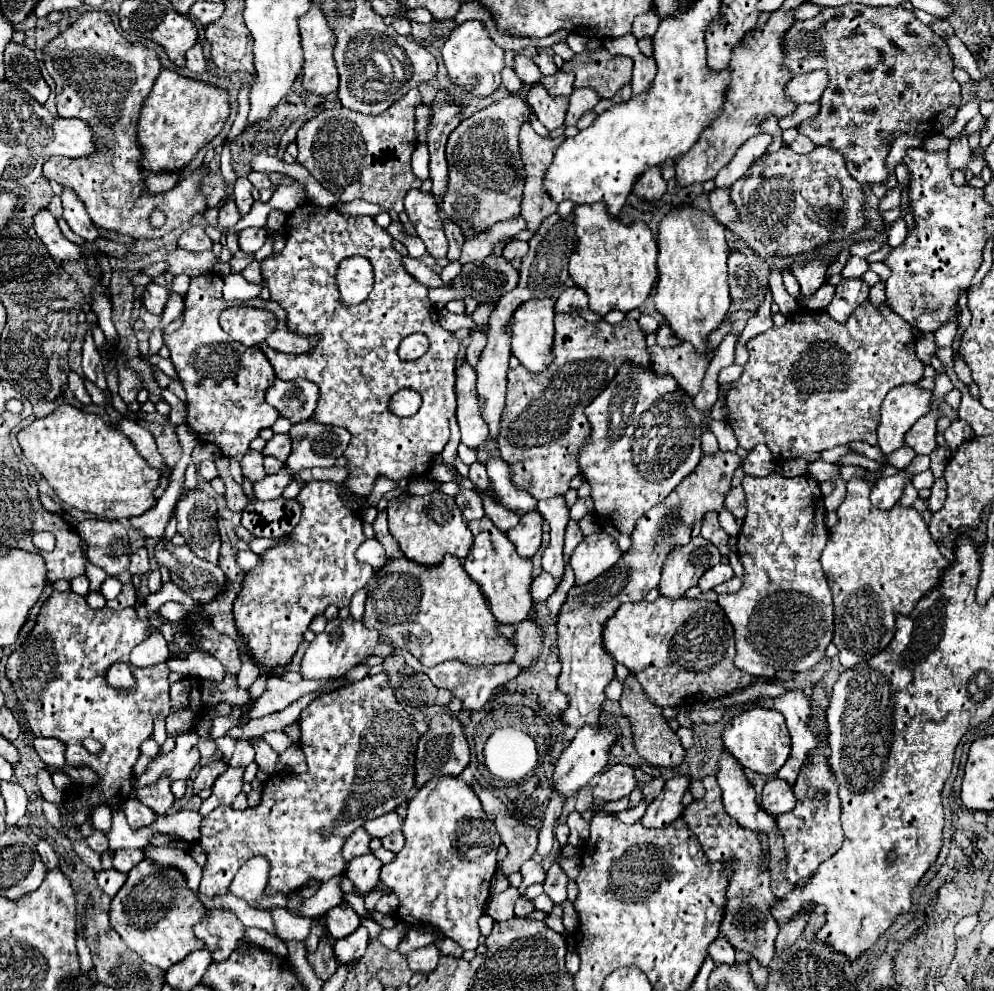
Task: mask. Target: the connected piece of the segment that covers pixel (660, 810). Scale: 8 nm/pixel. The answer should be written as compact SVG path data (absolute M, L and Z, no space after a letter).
M688 773L684 775L674 775L664 783L664 789L656 801L650 803L646 809L644 817L640 819L644 827L666 827L670 825L676 817L682 815L684 805L682 805L682 795L686 793L692 777Z

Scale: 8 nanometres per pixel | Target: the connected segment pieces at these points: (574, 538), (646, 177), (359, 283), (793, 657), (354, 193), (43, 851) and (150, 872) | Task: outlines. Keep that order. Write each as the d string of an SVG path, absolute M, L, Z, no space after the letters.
M570 519L568 521L568 527L566 527L566 543L564 543L564 559L568 559L570 555L572 555L572 551L574 551L574 547L582 541L582 531L580 531L580 527L578 527L578 521L574 521L574 519Z
M652 167L652 169L646 169L638 179L636 179L636 185L632 189L638 197L644 197L648 201L652 199L660 199L666 191L666 181L662 179L662 173L660 173L660 167Z
M346 257L340 261L338 269L336 269L336 287L340 291L340 303L350 307L350 305L358 305L362 301L368 299L370 291L374 285L374 273L372 273L372 265L366 257Z
M770 473L762 479L746 475L742 487L748 503L744 525L738 533L738 555L744 565L744 579L736 593L718 595L718 603L726 611L736 633L738 653L734 663L746 673L770 679L780 669L808 671L824 657L824 649L832 641L834 629L832 593L820 565L820 553L828 541L820 485L810 475L784 477L780 473Z
M410 89L392 109L380 115L364 115L352 109L322 111L296 135L298 163L342 203L364 199L386 211L402 213L406 193L422 185L422 179L418 179L410 167L410 157L418 143L414 133L414 109L420 103L420 91Z
M40 841L36 849L38 849L38 853L42 855L42 859L44 859L44 863L46 863L46 867L48 867L48 869L58 867L58 855L56 855L54 847L52 847L48 841Z
M150 859L132 867L128 881L112 899L110 909L110 923L124 943L146 963L160 969L168 969L182 961L190 951L204 947L194 935L194 925L200 923L202 917L206 917L206 909L200 905L196 891L186 885L184 873L176 867L168 869Z

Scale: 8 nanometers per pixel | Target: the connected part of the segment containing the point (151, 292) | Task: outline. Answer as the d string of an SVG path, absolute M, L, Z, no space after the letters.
M150 283L142 295L142 303L144 307L150 311L150 313L156 313L156 315L162 315L164 313L164 307L166 307L166 301L168 301L168 289L166 287L160 287L160 285L154 285Z

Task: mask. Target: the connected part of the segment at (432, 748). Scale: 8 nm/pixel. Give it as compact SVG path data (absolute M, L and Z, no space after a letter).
M436 715L430 721L430 729L420 737L418 741L418 753L416 753L416 783L418 787L430 781L432 777L444 777L444 775L460 775L464 767L470 761L470 747L464 733L464 725L452 717L452 715Z

